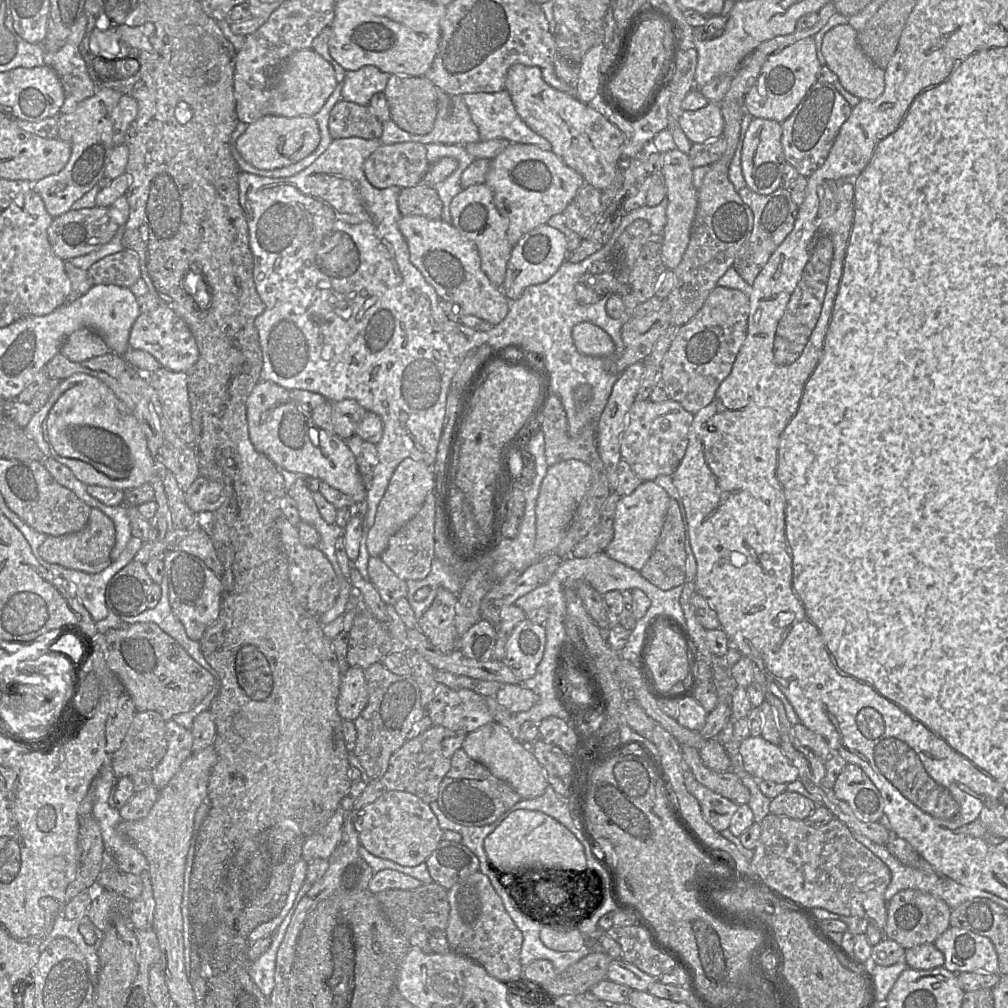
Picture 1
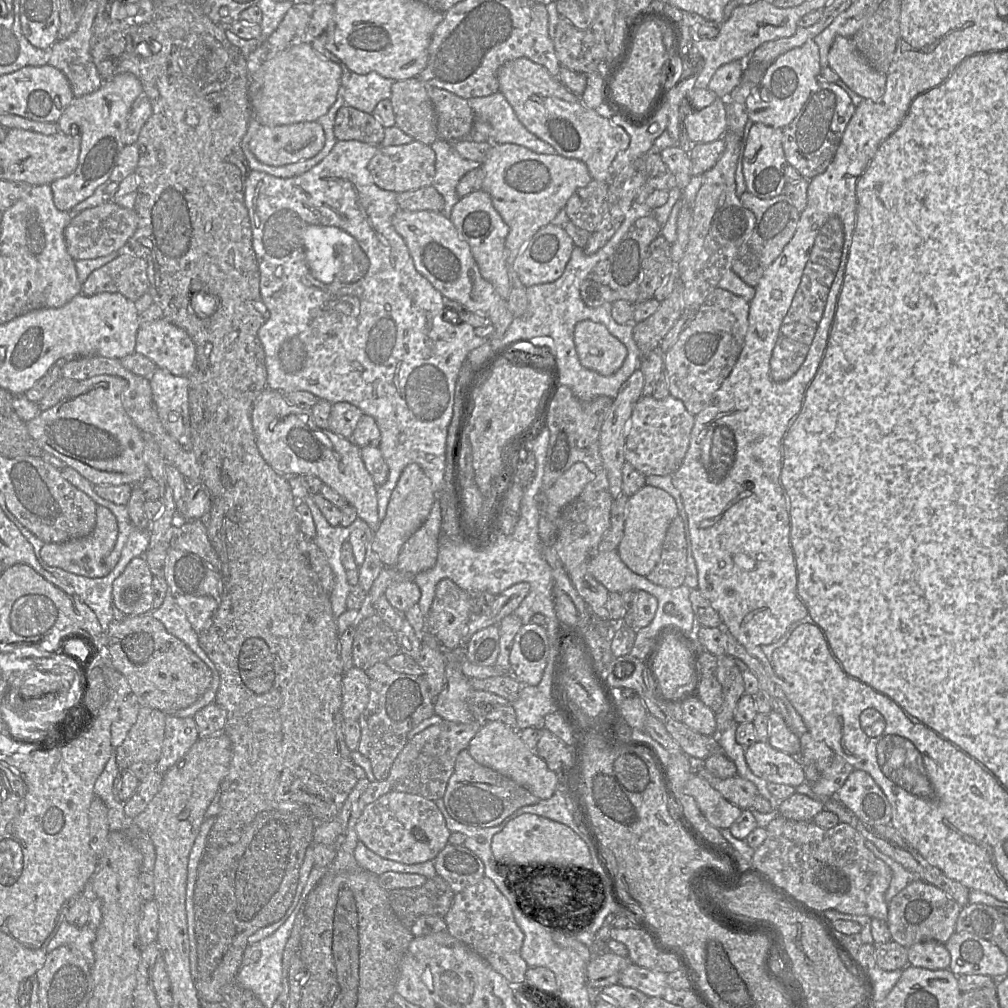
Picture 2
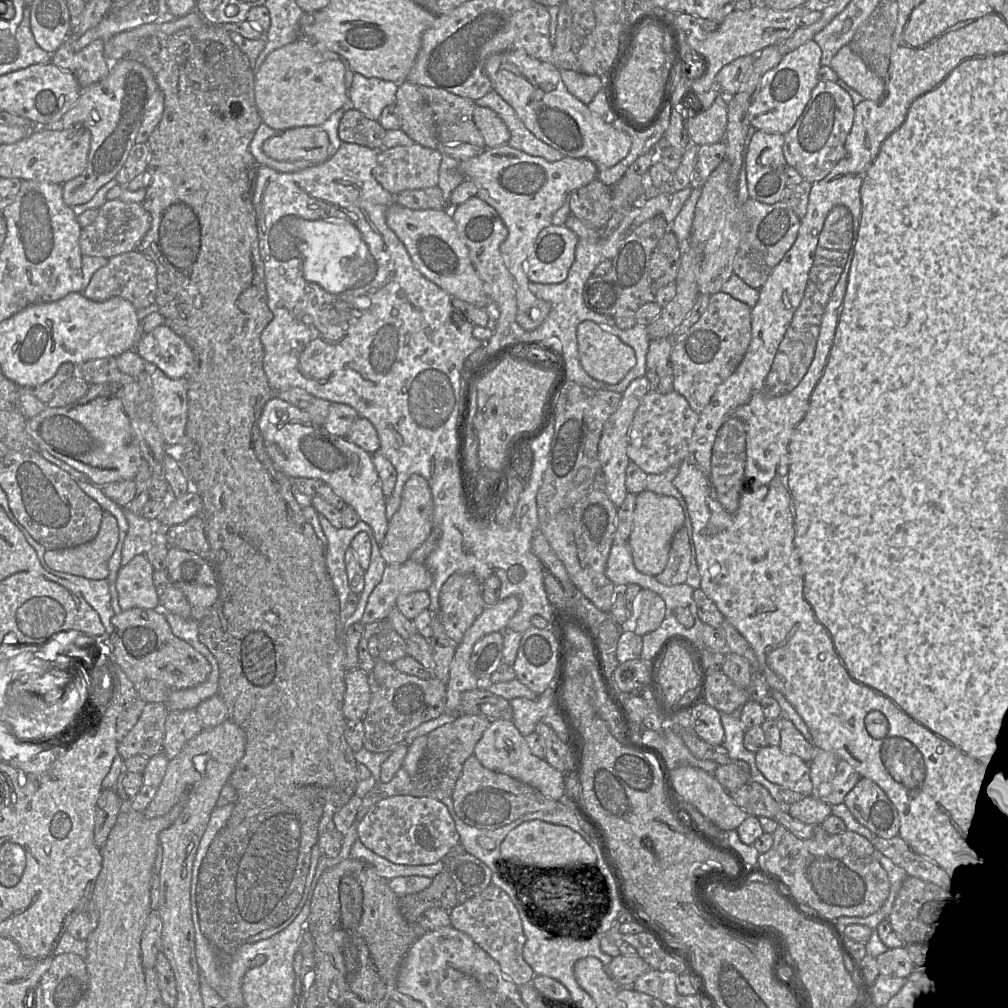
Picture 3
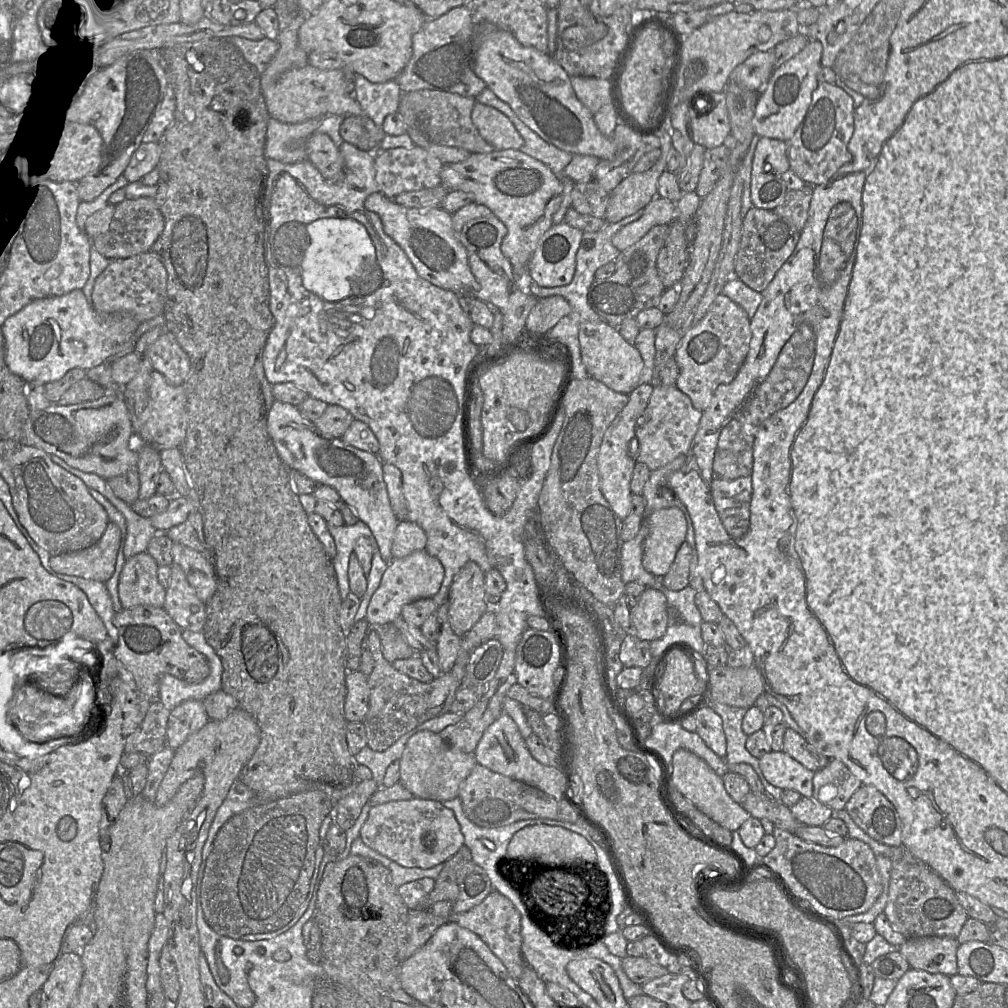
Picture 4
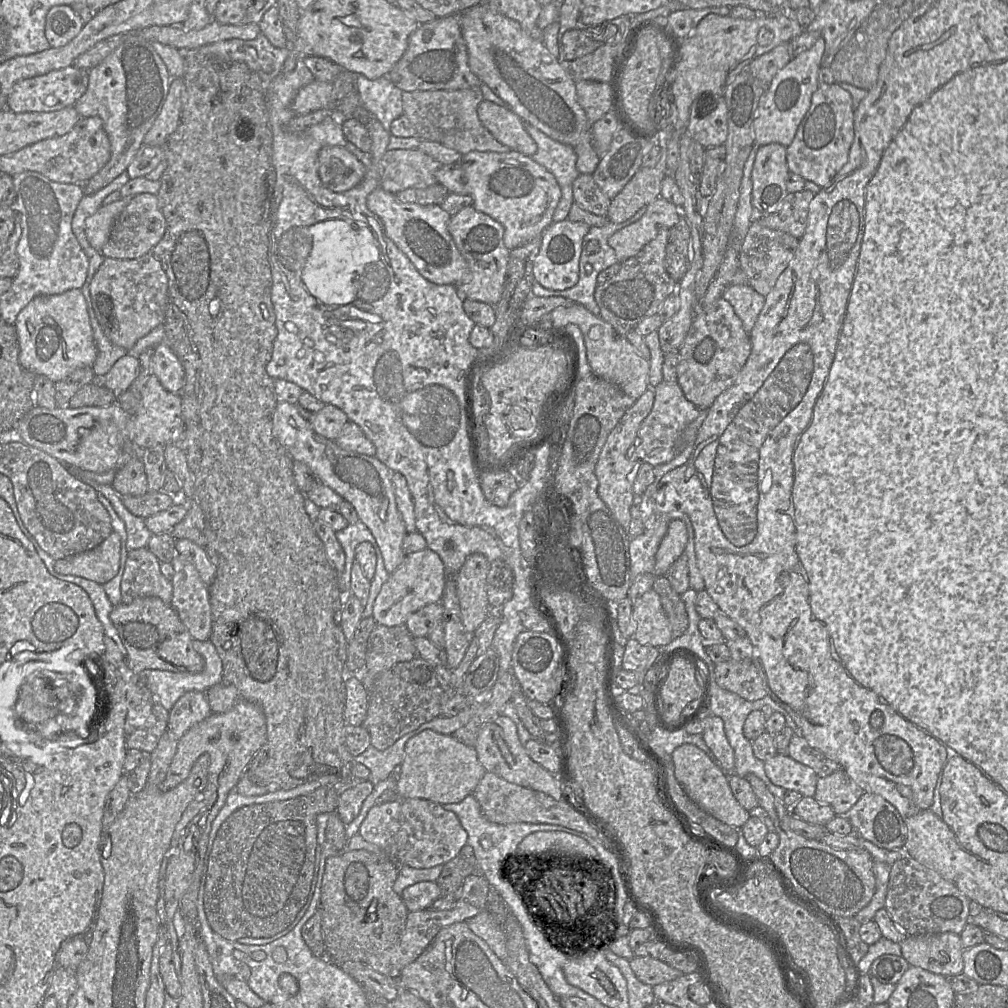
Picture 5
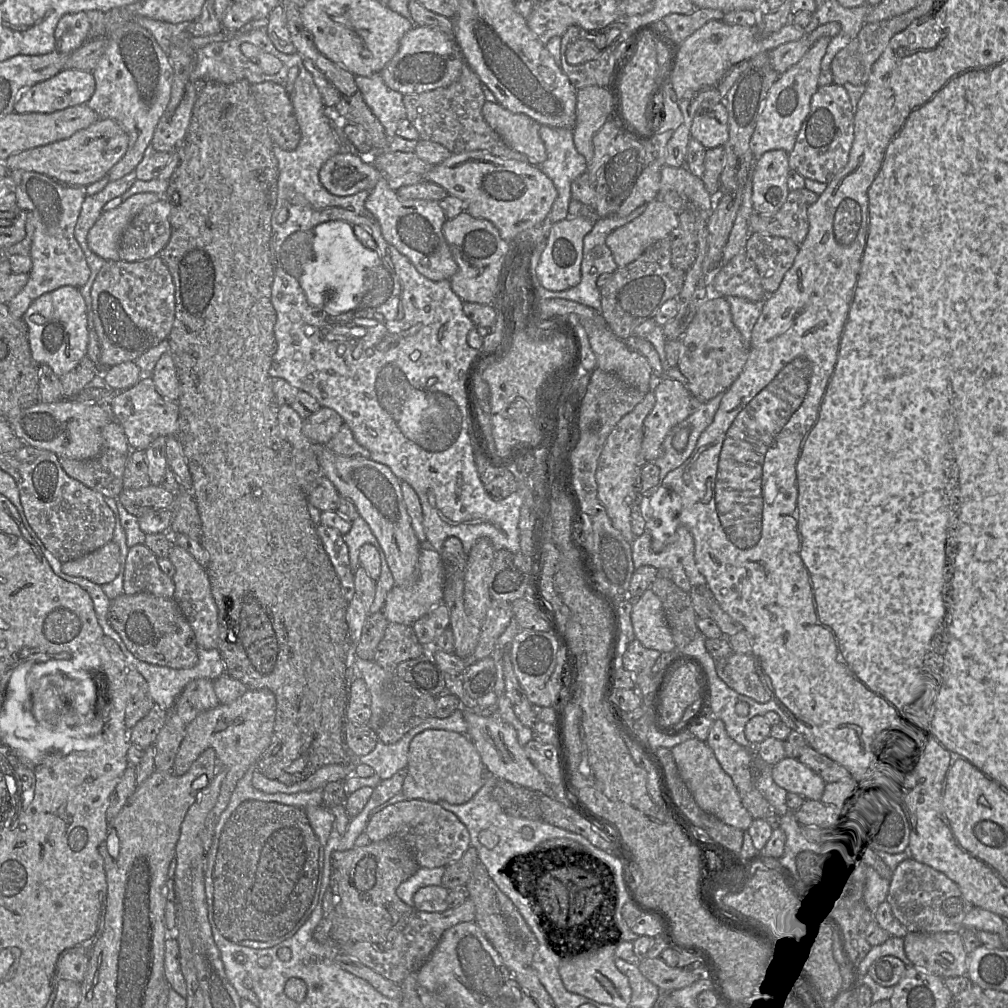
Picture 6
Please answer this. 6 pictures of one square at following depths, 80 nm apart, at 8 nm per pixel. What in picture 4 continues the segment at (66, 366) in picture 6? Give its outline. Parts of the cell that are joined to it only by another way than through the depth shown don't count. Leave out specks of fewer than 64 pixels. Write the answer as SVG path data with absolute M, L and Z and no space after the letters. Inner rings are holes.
M81 289L62 295L37 299L8 317L1 326L4 336L5 362L9 370L26 382L53 382L62 378L69 370L81 368L85 371L107 362L117 348L131 341L139 323L130 315L101 315L87 303Z

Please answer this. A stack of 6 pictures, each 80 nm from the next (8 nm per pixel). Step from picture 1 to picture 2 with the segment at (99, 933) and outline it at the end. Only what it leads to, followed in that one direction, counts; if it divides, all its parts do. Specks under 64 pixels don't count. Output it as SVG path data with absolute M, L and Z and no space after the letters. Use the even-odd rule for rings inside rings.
M64 920L47 944L47 951L50 952L64 945L73 947L82 953L92 967L95 962L93 944L96 939L96 930L90 925L79 928Z

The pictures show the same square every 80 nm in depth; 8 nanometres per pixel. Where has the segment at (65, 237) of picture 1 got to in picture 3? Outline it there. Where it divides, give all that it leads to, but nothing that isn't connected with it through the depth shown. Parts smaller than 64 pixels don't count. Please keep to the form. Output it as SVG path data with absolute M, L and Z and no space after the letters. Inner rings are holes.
M120 199L108 200L98 209L98 215L88 226L81 229L79 245L82 255L112 258L137 249L151 226L151 216L142 203L124 202Z

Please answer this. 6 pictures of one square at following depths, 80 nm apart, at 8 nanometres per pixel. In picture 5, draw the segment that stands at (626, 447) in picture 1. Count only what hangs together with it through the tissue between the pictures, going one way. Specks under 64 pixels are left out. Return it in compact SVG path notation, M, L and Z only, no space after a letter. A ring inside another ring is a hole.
M662 381L655 386L653 407L638 430L641 461L647 462L654 467L670 462L677 455L679 436L687 425L699 416L700 410L685 397L677 382Z

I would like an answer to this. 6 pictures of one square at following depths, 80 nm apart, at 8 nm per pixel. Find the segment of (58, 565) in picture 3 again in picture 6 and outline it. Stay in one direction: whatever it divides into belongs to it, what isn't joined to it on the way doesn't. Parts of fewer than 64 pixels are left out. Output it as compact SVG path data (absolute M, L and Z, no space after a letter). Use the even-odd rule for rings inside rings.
M110 541L85 556L63 562L61 569L65 574L86 578L100 586L108 584L118 576L120 548Z

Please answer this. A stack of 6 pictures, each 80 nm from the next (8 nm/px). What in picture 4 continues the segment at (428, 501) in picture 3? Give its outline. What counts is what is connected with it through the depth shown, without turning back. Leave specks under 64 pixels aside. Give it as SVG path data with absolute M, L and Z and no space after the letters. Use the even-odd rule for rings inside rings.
M409 520L399 521L391 547L392 558L403 558L415 551L425 550L426 544L426 533L418 524Z

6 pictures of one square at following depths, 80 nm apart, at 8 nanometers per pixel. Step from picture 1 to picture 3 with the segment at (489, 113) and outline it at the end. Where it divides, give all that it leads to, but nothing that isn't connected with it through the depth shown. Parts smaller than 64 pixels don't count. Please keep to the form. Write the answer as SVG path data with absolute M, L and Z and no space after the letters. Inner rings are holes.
M493 89L475 105L495 111L504 121L510 132L510 147L523 151L531 156L542 157L548 162L556 162L565 156L555 148L535 137L519 119L514 109Z

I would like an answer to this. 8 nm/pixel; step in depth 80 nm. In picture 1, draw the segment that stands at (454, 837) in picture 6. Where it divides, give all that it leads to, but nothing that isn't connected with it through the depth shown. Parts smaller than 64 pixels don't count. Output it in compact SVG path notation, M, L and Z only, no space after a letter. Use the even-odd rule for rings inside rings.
M390 791L365 805L354 820L360 844L371 854L402 866L425 863L443 838L437 817L417 796L404 791Z

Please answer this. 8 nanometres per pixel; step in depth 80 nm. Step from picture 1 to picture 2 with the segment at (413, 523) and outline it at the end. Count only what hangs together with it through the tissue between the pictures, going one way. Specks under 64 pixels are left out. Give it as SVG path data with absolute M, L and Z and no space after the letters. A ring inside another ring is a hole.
M436 495L435 502L425 522L403 544L395 568L405 574L416 575L432 568L437 560L441 537L441 508Z

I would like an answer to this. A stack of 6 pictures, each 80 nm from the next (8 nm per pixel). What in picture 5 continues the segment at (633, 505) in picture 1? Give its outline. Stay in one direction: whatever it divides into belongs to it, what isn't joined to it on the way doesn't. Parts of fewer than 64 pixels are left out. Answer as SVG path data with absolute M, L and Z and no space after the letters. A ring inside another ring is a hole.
M680 519L671 520L655 555L654 576L667 574L672 564L684 553L687 540L685 523Z

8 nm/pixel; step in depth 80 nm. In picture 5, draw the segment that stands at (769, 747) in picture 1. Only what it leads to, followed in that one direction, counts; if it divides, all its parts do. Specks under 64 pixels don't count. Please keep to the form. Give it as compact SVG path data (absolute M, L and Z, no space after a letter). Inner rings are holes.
M777 753L764 761L764 768L773 784L799 792L803 797L814 797L819 777L809 766Z

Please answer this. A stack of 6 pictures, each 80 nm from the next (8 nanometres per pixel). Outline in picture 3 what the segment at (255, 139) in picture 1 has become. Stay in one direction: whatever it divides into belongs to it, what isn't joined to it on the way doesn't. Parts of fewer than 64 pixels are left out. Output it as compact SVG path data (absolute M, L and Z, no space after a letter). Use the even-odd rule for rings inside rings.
M320 126L295 127L281 131L264 141L263 152L277 161L308 160L313 164L327 161L329 137Z

